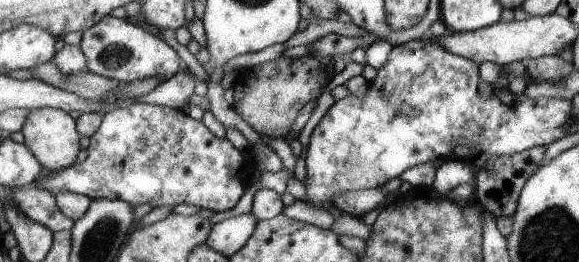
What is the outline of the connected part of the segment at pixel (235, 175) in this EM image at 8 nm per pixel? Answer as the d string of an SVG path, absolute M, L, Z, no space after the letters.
M131 104L124 109L118 109L104 114L105 119L101 129L92 137L92 145L89 147L89 157L80 164L75 164L66 170L55 172L49 177L42 180L35 181L37 187L44 190L49 190L57 197L62 192L77 192L89 197L93 197L94 200L99 198L109 198L112 200L125 200L127 203L141 205L142 203L149 203L151 207L157 206L176 206L179 204L196 205L199 209L209 209L209 211L227 211L233 208L233 205L239 201L239 197L243 195L245 191L245 181L251 177L251 159L252 150L251 147L247 147L245 150L236 149L227 138L216 137L202 121L192 119L186 111L179 111L168 107L161 107L158 105L150 104Z

